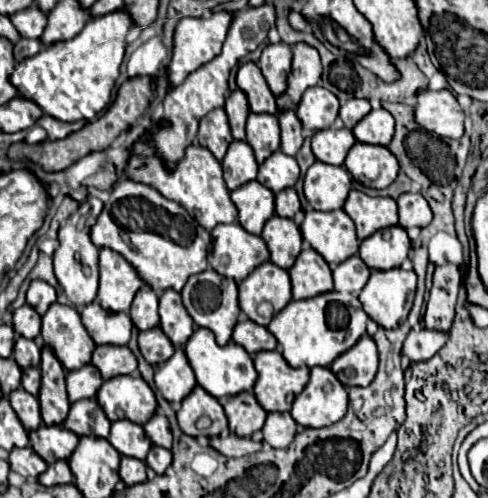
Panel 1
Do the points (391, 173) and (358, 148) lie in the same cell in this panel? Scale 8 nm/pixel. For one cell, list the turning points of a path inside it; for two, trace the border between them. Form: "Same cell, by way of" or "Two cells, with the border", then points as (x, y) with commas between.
Same cell, by way of (391, 165)

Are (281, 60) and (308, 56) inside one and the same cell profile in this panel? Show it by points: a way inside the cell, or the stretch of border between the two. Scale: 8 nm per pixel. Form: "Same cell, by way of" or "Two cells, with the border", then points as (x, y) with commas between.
Two cells, with the border (276, 98), (283, 96), (285, 94), (285, 91), (287, 90), (287, 79), (292, 69), (292, 47)

